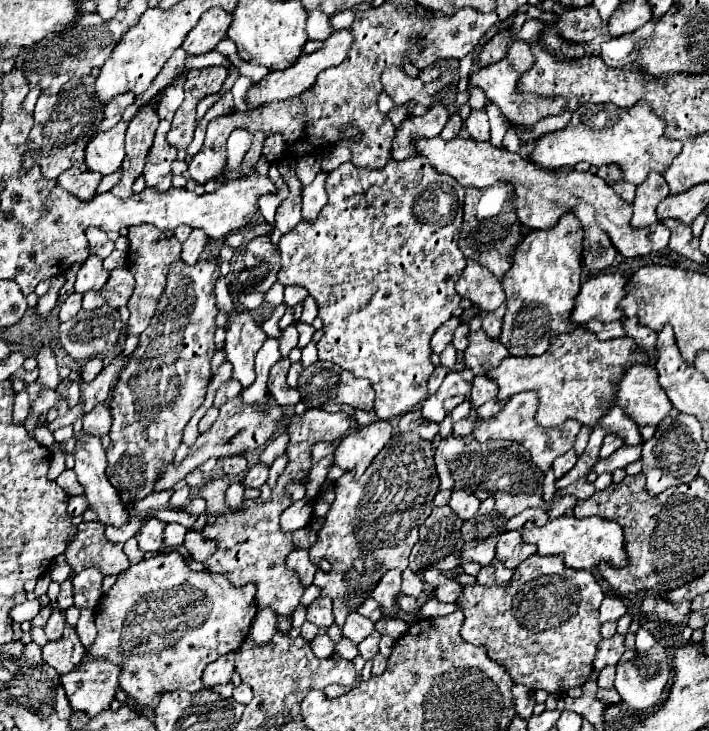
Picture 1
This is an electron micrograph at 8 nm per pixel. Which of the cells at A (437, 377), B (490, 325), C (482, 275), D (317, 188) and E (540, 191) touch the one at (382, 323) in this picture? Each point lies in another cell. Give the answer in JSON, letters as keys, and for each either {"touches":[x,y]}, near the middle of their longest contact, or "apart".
{"A":{"touches":[428,380]},"B":"apart","C":{"touches":[458,279]},"D":{"touches":[323,205]},"E":{"touches":[441,171]}}

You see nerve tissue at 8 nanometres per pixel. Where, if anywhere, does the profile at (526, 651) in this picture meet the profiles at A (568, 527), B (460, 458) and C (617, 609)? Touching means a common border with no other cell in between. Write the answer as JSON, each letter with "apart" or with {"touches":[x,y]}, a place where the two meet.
{"A":{"touches":[563,561]},"B":"apart","C":{"touches":[598,611]}}

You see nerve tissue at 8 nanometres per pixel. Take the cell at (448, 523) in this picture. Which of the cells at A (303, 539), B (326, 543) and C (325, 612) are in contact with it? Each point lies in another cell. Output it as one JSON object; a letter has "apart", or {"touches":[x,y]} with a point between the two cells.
{"A":"apart","B":{"touches":[417,535]},"C":"apart"}

